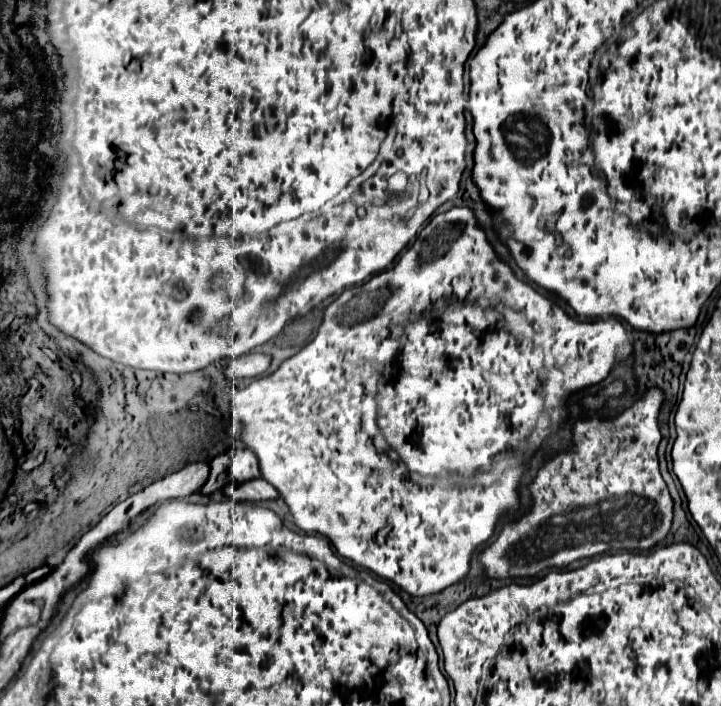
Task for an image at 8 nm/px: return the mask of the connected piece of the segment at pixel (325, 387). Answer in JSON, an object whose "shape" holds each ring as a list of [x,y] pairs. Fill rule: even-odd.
{"shape":[[[451,208],[449,212],[445,212],[445,214],[437,214],[437,216],[433,216],[431,220],[429,220],[429,224],[419,232],[419,236],[417,236],[417,240],[397,258],[397,262],[393,264],[393,268],[391,270],[383,270],[383,272],[379,272],[379,274],[375,274],[369,282],[365,282],[363,286],[355,286],[355,288],[349,288],[349,290],[345,290],[333,304],[329,304],[327,306],[327,310],[325,310],[325,316],[323,316],[323,324],[319,326],[319,332],[317,332],[317,336],[307,344],[307,346],[303,346],[295,356],[291,356],[291,358],[287,358],[273,374],[269,374],[269,376],[263,376],[263,378],[255,378],[249,386],[245,386],[245,388],[241,388],[241,390],[237,390],[235,394],[233,394],[233,398],[231,398],[231,402],[233,402],[233,416],[235,418],[239,418],[241,422],[243,422],[243,432],[241,432],[241,440],[247,444],[247,448],[251,448],[255,454],[257,454],[257,458],[259,458],[259,466],[261,466],[261,474],[263,474],[263,478],[273,486],[273,488],[277,488],[277,492],[279,492],[279,496],[285,500],[285,504],[289,506],[289,510],[291,510],[291,514],[293,514],[293,518],[295,518],[295,524],[301,528],[301,530],[305,530],[305,532],[319,532],[319,534],[323,534],[323,536],[327,536],[329,540],[331,540],[331,544],[337,548],[337,552],[343,556],[343,558],[347,558],[347,560],[351,560],[351,562],[355,562],[357,566],[361,566],[361,568],[367,568],[367,570],[371,570],[371,572],[375,572],[377,576],[381,576],[381,578],[385,578],[385,580],[389,580],[389,582],[393,582],[393,584],[397,584],[401,590],[405,590],[405,592],[409,592],[411,596],[427,596],[427,594],[435,594],[435,592],[441,592],[441,590],[445,590],[447,586],[451,586],[451,584],[455,584],[457,580],[461,580],[467,572],[469,572],[469,558],[471,558],[471,554],[475,552],[475,548],[479,548],[481,544],[485,544],[489,538],[491,538],[491,534],[493,534],[493,530],[495,530],[495,524],[497,524],[497,518],[501,516],[501,512],[505,512],[505,510],[515,510],[517,506],[519,506],[519,494],[517,494],[517,484],[519,484],[519,478],[521,478],[521,460],[523,460],[523,456],[525,454],[529,454],[531,450],[535,450],[537,446],[529,446],[531,442],[527,442],[527,436],[531,434],[531,430],[535,428],[535,420],[537,420],[536,430],[534,434],[531,436],[530,440],[538,440],[538,449],[544,443],[544,441],[550,437],[556,430],[557,424],[559,425],[561,420],[566,419],[567,415],[567,407],[565,405],[565,399],[575,390],[581,390],[581,388],[585,388],[585,386],[591,386],[591,384],[597,384],[597,382],[601,382],[601,380],[605,380],[607,378],[607,374],[609,374],[609,370],[613,368],[613,364],[617,362],[617,360],[627,360],[629,358],[629,354],[631,354],[631,342],[629,342],[629,338],[627,338],[627,334],[625,334],[625,328],[621,326],[621,322],[617,322],[617,320],[599,320],[599,322],[575,322],[573,318],[569,318],[559,306],[555,306],[555,303],[550,299],[546,298],[544,295],[535,292],[529,284],[525,284],[525,282],[521,282],[521,280],[517,280],[515,278],[515,274],[511,272],[511,268],[507,266],[507,264],[503,264],[499,258],[497,258],[497,254],[493,252],[493,248],[491,248],[491,244],[487,242],[487,238],[485,238],[485,232],[477,226],[477,220],[475,220],[475,216],[473,216],[473,212],[469,210],[469,208]],[[435,300],[449,300],[451,304],[445,308],[445,312],[435,312],[431,306],[431,302],[435,302]],[[485,306],[491,306],[491,308],[495,308],[495,310],[499,310],[500,314],[518,314],[517,318],[517,325],[513,328],[513,334],[517,334],[517,340],[515,340],[515,336],[511,334],[511,332],[501,332],[499,328],[495,328],[495,324],[497,324],[497,320],[499,320],[499,314],[497,312],[493,312],[493,310],[485,310]],[[532,335],[533,336],[547,336],[547,342],[549,348],[539,348],[537,346],[537,340],[529,340],[529,338],[523,338],[523,336]],[[375,367],[385,367],[385,372],[383,372],[383,376],[381,376],[381,380],[379,380],[379,396],[378,395],[378,379],[379,375]],[[481,472],[491,472],[491,474],[495,474],[495,478],[493,478],[493,484],[479,484],[479,480],[475,478],[475,474],[481,474]],[[409,474],[421,474],[421,476],[425,476],[425,478],[429,478],[429,480],[419,480],[419,482],[415,482],[415,480],[409,480],[407,476]],[[385,526],[391,526],[391,532],[387,534],[387,540],[385,540],[385,544],[383,546],[379,546],[377,544],[377,534],[379,534],[379,530],[383,530]]]}

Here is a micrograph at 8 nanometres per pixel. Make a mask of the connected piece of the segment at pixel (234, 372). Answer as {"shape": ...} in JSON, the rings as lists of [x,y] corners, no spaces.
{"shape":[[[249,352],[243,358],[237,358],[237,360],[233,360],[229,364],[227,376],[231,380],[237,380],[237,378],[253,378],[253,376],[259,376],[259,374],[267,372],[269,366],[271,366],[271,356],[261,354],[261,352]]]}

